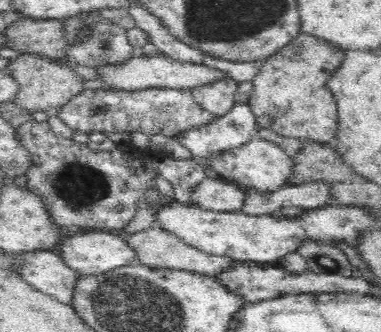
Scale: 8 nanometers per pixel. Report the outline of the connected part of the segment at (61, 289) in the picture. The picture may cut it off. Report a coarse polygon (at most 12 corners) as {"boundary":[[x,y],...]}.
{"boundary":[[56,250],[12,255],[34,290],[69,304],[78,279]]}

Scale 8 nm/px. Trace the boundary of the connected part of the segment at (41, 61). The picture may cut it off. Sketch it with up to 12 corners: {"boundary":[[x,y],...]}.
{"boundary":[[20,54],[4,70],[12,103],[51,112],[82,90],[81,76],[56,60]]}

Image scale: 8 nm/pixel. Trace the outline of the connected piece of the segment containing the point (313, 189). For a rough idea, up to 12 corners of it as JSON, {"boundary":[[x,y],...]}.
{"boundary":[[322,183],[249,190],[238,211],[274,216],[293,206],[317,209],[328,200]]}

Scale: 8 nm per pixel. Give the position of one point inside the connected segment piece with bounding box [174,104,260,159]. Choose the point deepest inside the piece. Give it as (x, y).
(238, 125)

